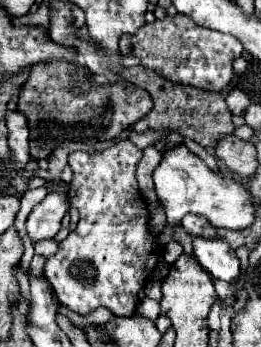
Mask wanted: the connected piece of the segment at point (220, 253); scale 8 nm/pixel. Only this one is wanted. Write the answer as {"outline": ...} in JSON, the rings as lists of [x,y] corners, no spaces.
{"outline":[[[194,240],[194,256],[214,280],[234,282],[240,276],[240,260],[234,250],[222,240]]]}

